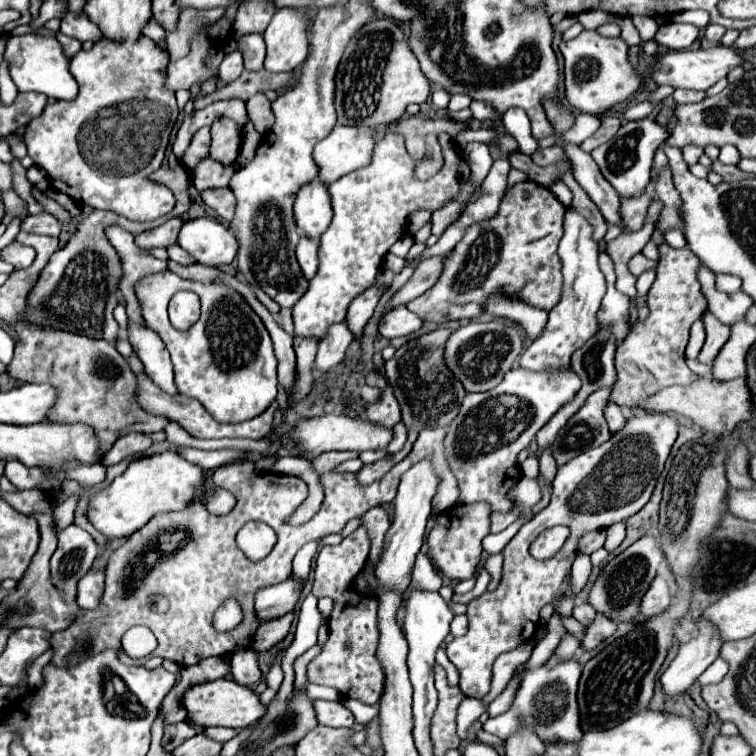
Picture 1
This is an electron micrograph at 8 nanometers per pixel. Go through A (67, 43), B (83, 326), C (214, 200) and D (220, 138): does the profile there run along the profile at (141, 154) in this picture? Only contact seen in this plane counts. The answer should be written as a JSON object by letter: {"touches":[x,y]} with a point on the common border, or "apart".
{"A":{"touches":[75,53]},"B":{"touches":[149,220]},"C":"apart","D":"apart"}

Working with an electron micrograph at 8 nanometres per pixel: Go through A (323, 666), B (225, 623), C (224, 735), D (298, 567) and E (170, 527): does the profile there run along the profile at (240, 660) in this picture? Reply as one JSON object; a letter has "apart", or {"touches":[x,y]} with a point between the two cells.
{"A":"apart","B":"apart","C":"apart","D":"apart","E":{"touches":[242,649]}}

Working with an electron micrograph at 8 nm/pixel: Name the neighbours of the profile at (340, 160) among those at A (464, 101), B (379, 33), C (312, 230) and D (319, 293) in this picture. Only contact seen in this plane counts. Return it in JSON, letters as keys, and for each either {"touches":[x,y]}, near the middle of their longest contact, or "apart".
{"A":"apart","B":{"touches":[355,126]},"C":{"touches":[322,181]},"D":{"touches":[360,167]}}

